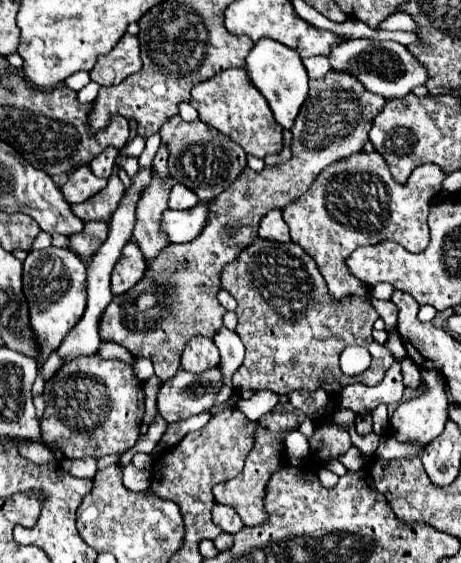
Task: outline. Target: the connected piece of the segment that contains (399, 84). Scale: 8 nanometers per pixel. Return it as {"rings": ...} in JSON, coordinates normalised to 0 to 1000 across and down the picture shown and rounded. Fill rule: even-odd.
{"rings":[[[768,69],[768,73],[746,73],[720,83],[716,98],[716,115],[729,126],[755,126],[768,133],[798,162],[829,169],[837,176],[855,172],[876,172],[885,169],[898,155],[920,151],[928,140],[924,123],[885,94],[885,87],[868,76],[855,73],[807,73],[807,69]]]}

